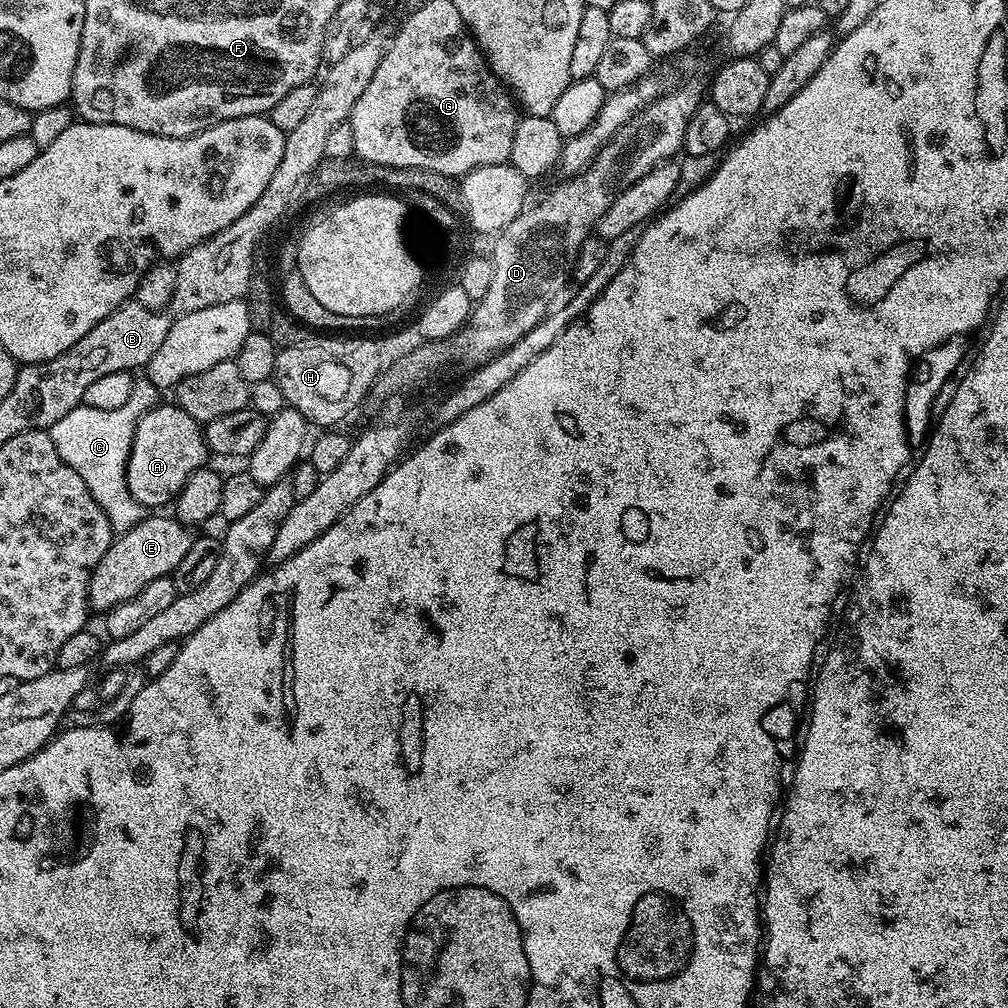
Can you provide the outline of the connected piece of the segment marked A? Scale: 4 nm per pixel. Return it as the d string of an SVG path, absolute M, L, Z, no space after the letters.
M160 402L136 422L132 449L128 459L128 489L146 510L160 510L164 503L175 501L186 486L190 474L209 463L208 444L199 420L190 418L174 402Z

